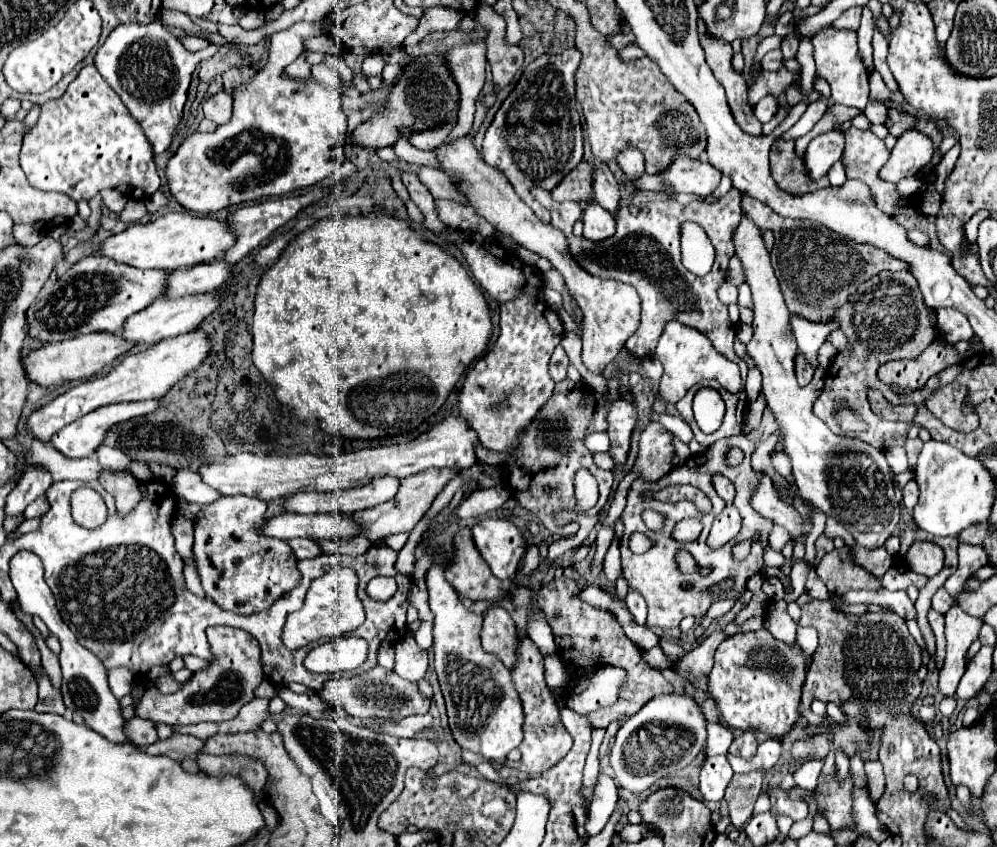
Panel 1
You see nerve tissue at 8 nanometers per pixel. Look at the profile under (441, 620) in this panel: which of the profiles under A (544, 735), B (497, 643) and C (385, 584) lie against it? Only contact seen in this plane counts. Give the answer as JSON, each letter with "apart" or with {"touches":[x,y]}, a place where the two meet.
{"A":{"touches":[521,706]},"B":{"touches":[490,652]},"C":"apart"}

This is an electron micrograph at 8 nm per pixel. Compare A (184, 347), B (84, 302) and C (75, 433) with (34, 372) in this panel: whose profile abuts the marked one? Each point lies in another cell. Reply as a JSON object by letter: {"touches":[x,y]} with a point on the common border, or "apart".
{"A":{"touches":[104,371]},"B":{"touches":[83,334]},"C":"apart"}

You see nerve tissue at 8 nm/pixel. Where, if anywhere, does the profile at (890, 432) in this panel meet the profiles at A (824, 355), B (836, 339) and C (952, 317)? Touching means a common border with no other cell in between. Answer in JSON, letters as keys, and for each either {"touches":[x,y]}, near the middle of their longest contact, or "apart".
{"A":{"touches":[832,360]},"B":{"touches":[846,339]},"C":{"touches":[936,326]}}

